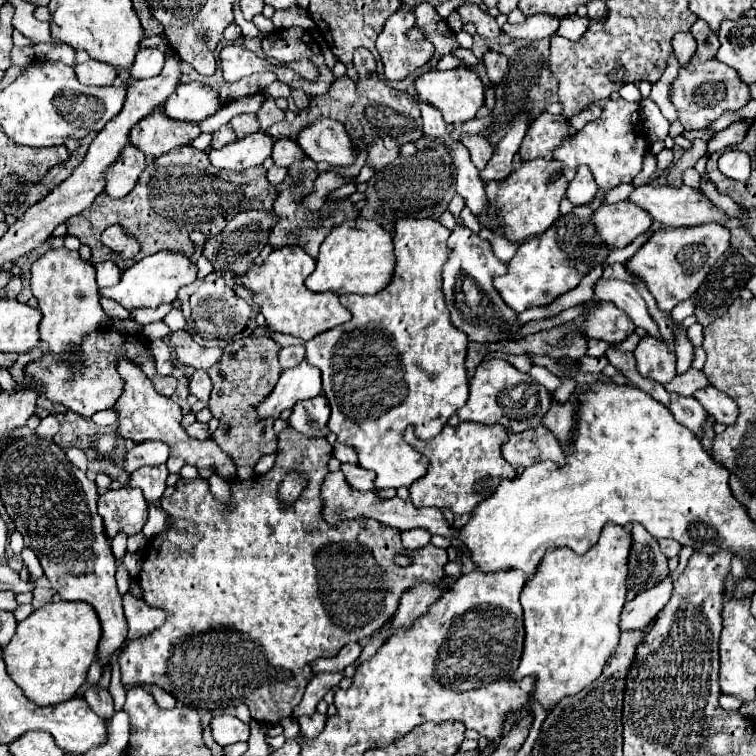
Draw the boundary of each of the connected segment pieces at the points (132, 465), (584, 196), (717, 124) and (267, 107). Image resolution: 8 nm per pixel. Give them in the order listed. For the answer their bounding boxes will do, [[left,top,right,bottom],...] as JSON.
[[125,441,169,473],[567,167,597,205],[706,113,754,131],[257,99,285,131]]

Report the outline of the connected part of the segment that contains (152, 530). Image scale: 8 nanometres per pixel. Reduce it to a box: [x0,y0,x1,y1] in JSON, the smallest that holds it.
[145,506,169,539]

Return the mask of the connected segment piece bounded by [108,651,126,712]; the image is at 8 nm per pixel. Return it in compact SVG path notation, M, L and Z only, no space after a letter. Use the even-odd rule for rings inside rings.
M117 651L117 653L114 653L113 657L111 657L112 673L110 686L108 688L114 700L115 712L123 710L123 706L126 701L126 691L121 684L121 673L118 665L118 657L119 651Z

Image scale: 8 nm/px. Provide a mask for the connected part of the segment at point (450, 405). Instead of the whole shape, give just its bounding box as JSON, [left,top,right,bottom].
[305,219,469,487]

